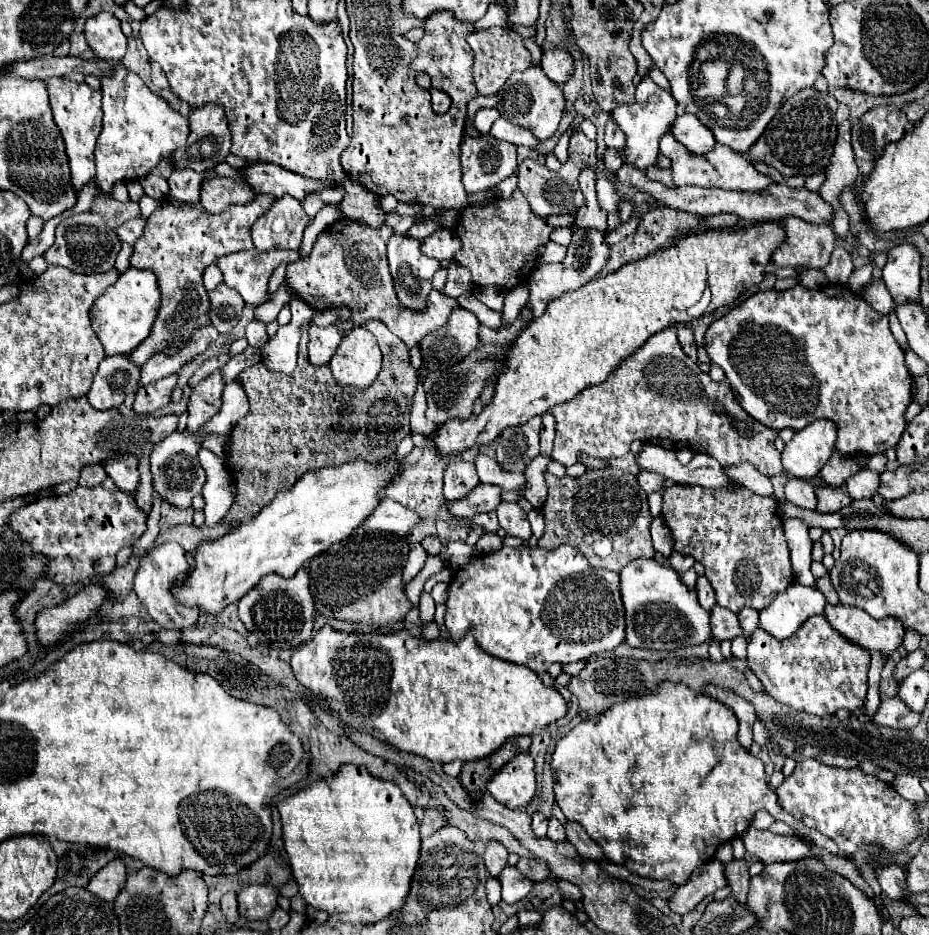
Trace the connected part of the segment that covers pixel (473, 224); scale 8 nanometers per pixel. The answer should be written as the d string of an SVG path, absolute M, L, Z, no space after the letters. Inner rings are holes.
M515 190L511 198L493 198L487 204L469 204L461 210L455 234L461 240L461 250L453 260L471 272L475 288L511 290L527 280L527 264L537 262L537 248L549 242L549 234L557 226L569 226L573 216L535 216L521 190Z

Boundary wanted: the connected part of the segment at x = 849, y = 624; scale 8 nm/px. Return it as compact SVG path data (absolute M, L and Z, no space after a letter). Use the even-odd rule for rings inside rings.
M827 604L825 618L839 634L867 648L869 652L881 650L885 656L889 656L903 642L903 634L905 634L903 622L891 616L875 620L859 608L851 608L845 604L837 604L837 606Z

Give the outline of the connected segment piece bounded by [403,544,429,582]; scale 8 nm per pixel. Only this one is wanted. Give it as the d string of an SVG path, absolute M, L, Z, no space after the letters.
M415 544L409 552L409 558L407 558L407 564L405 564L405 570L403 570L403 582L411 582L415 578L415 574L423 568L425 560L427 560L427 552L421 544Z

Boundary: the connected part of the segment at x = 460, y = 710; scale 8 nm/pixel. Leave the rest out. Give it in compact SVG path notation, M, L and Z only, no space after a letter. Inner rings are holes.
M323 626L315 636L313 640L305 642L293 656L291 656L291 668L293 668L293 676L299 680L301 686L305 686L307 690L315 692L319 700L327 702L329 710L341 720L345 722L347 726L355 728L355 730L363 730L371 736L375 736L377 740L383 740L399 750L405 750L405 752L413 752L417 756L423 756L423 758L429 758L433 762L453 762L453 760L477 760L477 758L485 758L489 756L491 752L495 752L507 738L513 738L513 736L521 736L521 734L535 734L539 732L543 726L563 718L567 714L567 704L565 700L561 698L559 692L555 692L553 688L547 688L543 686L543 682L537 678L535 672L531 672L529 668L523 668L519 664L511 664L511 662L505 662L505 660L499 660L495 656L487 656L487 652L483 652L477 644L475 644L475 638L471 634L463 636L459 642L455 640L425 640L425 638L417 638L413 634L409 634L407 630L399 630L399 632L393 632L393 634L381 634L381 632L339 632L331 626Z

